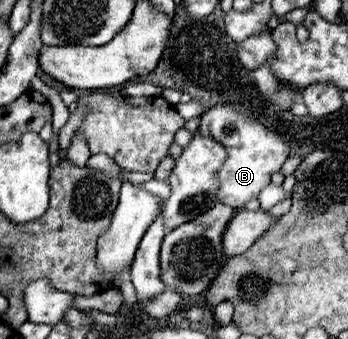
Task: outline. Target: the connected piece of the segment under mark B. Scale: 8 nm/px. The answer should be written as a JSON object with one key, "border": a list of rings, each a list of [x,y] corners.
{"border":[[[217,104],[201,116],[199,134],[207,136],[225,146],[229,158],[219,170],[219,202],[235,210],[243,208],[249,200],[257,198],[259,192],[269,184],[269,176],[281,170],[283,162],[289,156],[289,144],[279,138],[275,130],[255,120],[243,110],[235,110],[231,104]]]}

